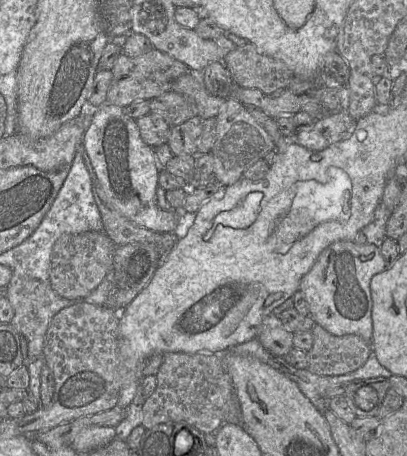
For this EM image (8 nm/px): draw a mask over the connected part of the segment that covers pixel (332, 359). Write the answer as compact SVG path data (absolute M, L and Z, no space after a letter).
M319 324L311 329L313 345L307 352L307 369L321 376L338 376L353 372L367 361L371 343L355 334L336 336Z

